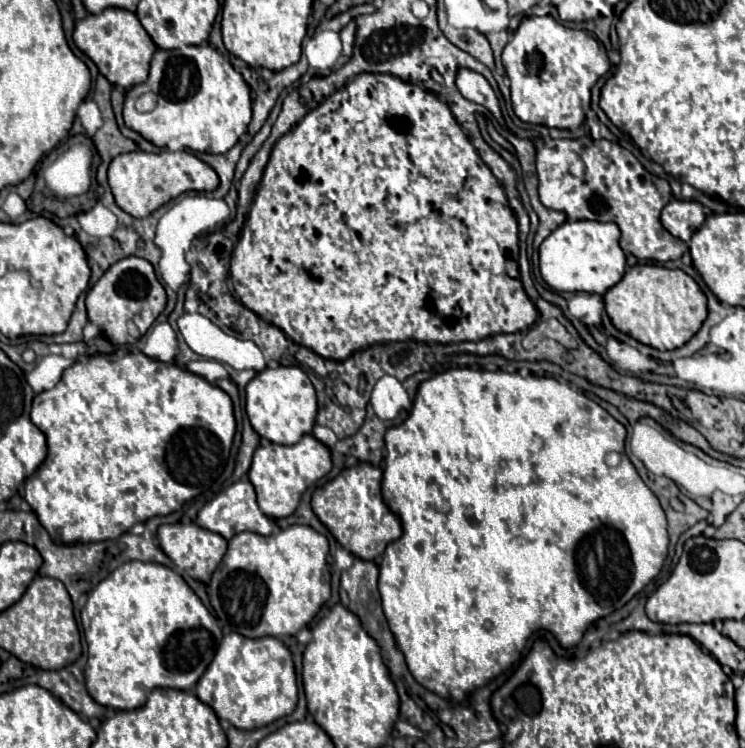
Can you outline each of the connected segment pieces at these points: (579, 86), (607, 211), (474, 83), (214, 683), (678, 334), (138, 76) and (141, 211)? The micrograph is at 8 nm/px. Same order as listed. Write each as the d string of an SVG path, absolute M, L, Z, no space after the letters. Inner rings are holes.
M526 16L512 40L504 46L502 64L510 80L512 90L512 108L522 122L542 124L548 128L568 128L574 130L585 120L585 113L590 109L592 86L610 70L610 60L604 46L584 30L572 30L558 24L552 16Z
M582 136L578 140L536 140L536 172L538 172L538 192L540 192L540 202L550 208L550 210L558 210L564 212L568 216L568 220L598 220L598 222L616 222L620 226L622 238L620 238L620 246L622 250L634 254L636 258L644 258L644 260L658 260L658 262L670 262L676 260L684 254L686 244L678 238L674 238L670 232L666 232L666 228L660 222L660 212L662 208L672 200L672 190L670 184L664 178L658 178L650 172L646 172L646 168L636 160L636 156L628 150L624 150L620 144L616 142L608 142L608 140L592 140L588 136ZM578 158L582 158L582 162L586 164L586 176L584 180L574 178L570 174L570 164L576 162Z
M458 70L456 86L458 86L458 90L462 92L464 98L488 108L494 114L494 118L504 126L504 118L502 118L498 98L496 98L492 86L486 82L486 78L482 74L470 72L470 70Z
M238 632L226 634L216 650L216 656L212 664L206 668L202 678L196 684L196 696L208 704L220 720L228 720L232 726L242 730L254 730L260 726L266 726L282 716L288 716L294 712L298 702L298 686L296 686L296 672L290 650L274 636L264 638L246 638Z
M638 264L604 294L606 312L620 332L656 350L674 350L684 346L708 316L706 296L686 272L664 266Z
M106 8L100 14L86 14L74 26L72 34L76 46L98 66L110 84L130 88L148 78L150 60L156 52L156 44L142 28L138 16L124 8Z
M134 150L122 156L116 156L108 168L108 184L116 198L116 204L134 218L148 216L158 210L168 200L180 196L182 192L212 192L218 186L218 174L200 158L186 150L170 152L142 152Z

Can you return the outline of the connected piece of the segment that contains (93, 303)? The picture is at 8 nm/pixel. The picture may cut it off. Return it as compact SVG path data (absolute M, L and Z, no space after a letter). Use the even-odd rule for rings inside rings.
M128 256L112 264L108 272L86 294L88 318L96 322L114 344L136 342L138 336L142 336L154 324L158 314L164 310L164 306L166 306L166 292L154 274L154 266L138 256ZM130 320L136 326L138 334L128 330Z

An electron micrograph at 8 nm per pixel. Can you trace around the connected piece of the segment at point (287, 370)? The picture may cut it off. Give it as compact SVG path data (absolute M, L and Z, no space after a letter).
M268 366L258 372L246 386L246 414L252 428L266 440L276 444L296 444L304 434L310 434L316 420L316 392L298 366Z

